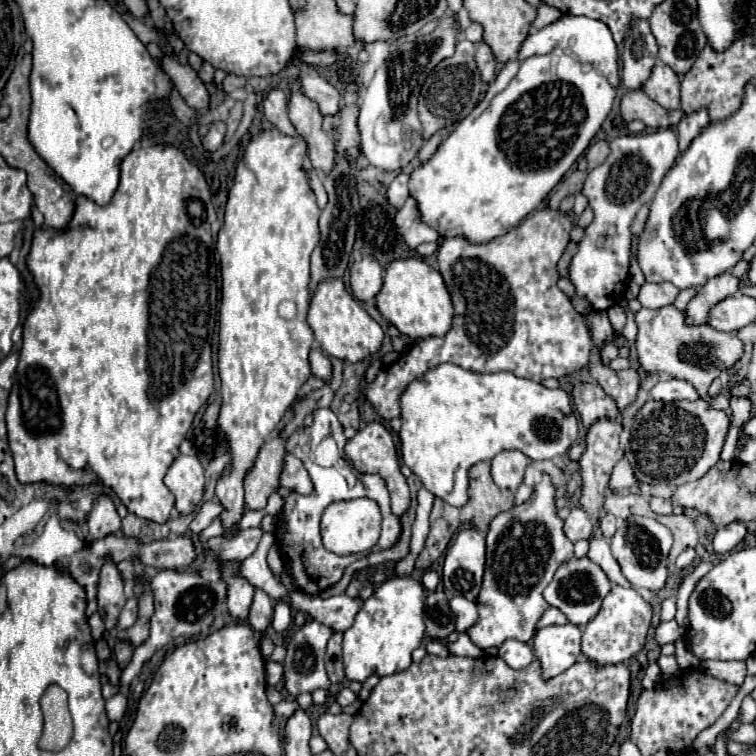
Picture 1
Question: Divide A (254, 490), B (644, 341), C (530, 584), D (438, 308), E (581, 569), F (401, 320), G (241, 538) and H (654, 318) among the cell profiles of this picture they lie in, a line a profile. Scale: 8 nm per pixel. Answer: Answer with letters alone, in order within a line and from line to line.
A
B H
C
D F
E
G

